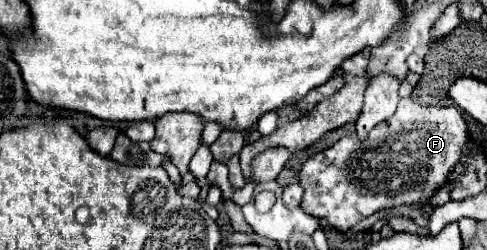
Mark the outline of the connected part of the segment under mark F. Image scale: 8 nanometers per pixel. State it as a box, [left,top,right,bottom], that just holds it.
[300,99,468,231]

